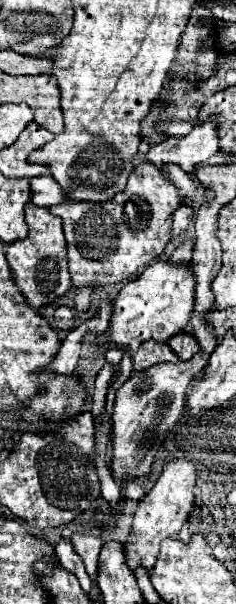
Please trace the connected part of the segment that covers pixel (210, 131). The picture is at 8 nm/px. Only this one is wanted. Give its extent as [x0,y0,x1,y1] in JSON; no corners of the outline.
[145,117,217,173]

